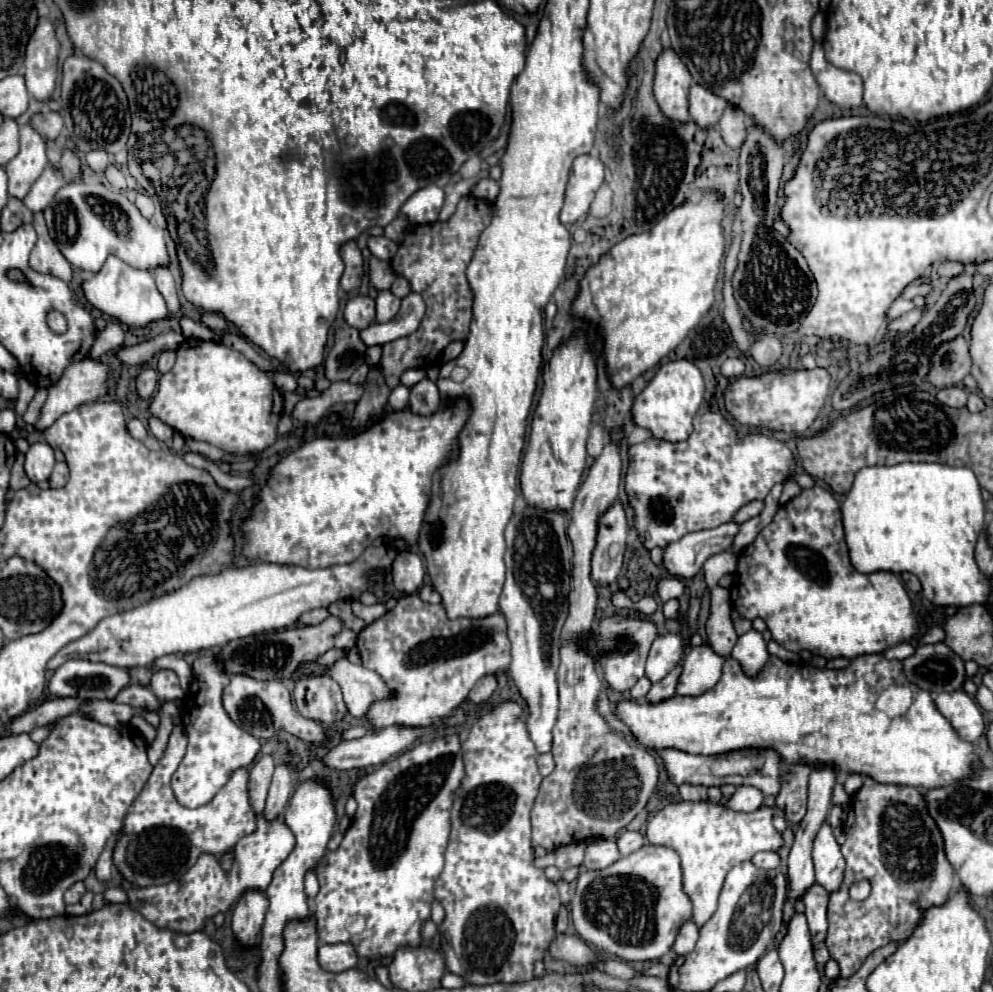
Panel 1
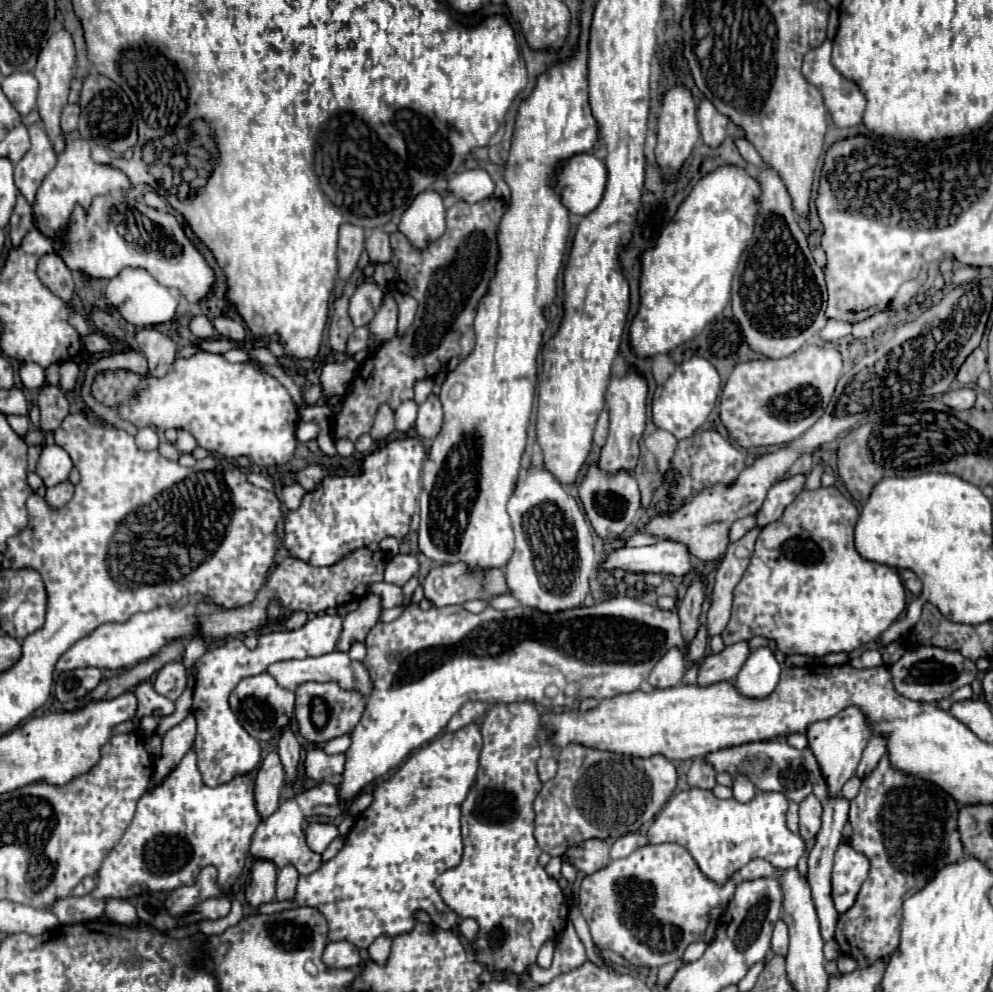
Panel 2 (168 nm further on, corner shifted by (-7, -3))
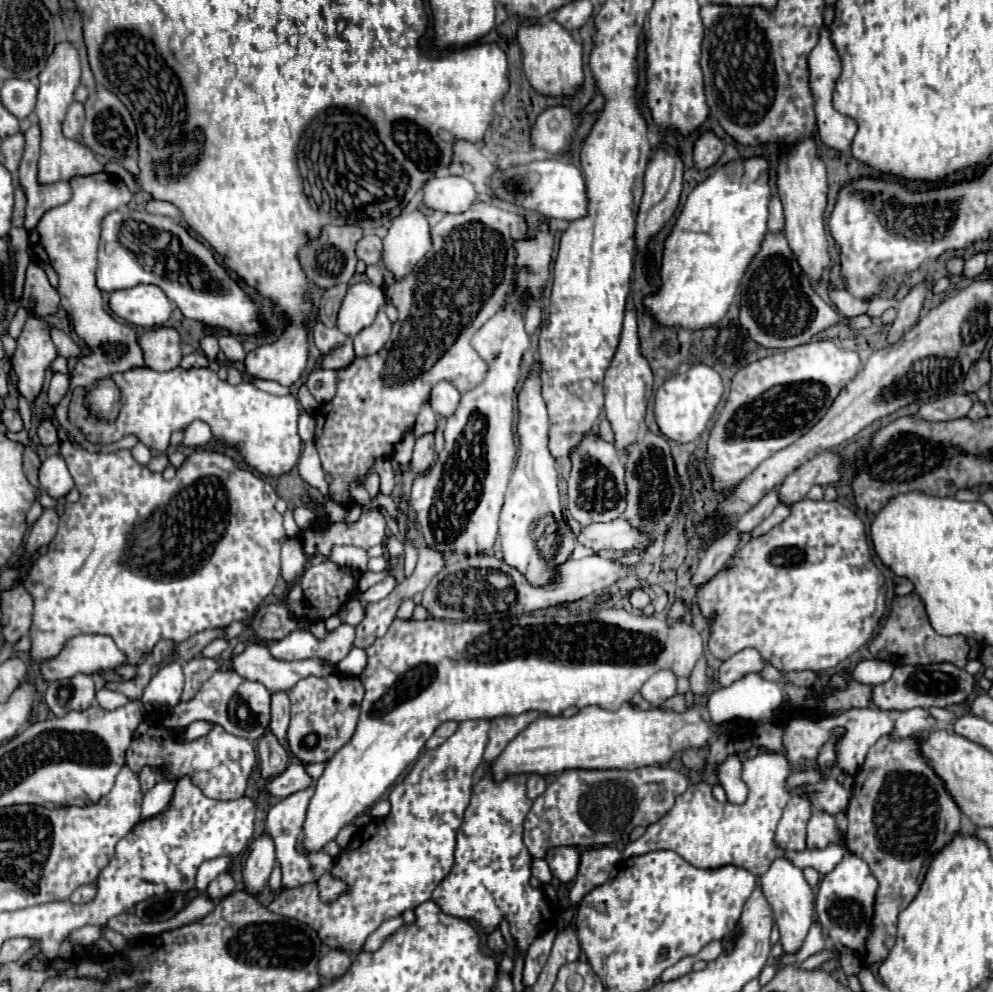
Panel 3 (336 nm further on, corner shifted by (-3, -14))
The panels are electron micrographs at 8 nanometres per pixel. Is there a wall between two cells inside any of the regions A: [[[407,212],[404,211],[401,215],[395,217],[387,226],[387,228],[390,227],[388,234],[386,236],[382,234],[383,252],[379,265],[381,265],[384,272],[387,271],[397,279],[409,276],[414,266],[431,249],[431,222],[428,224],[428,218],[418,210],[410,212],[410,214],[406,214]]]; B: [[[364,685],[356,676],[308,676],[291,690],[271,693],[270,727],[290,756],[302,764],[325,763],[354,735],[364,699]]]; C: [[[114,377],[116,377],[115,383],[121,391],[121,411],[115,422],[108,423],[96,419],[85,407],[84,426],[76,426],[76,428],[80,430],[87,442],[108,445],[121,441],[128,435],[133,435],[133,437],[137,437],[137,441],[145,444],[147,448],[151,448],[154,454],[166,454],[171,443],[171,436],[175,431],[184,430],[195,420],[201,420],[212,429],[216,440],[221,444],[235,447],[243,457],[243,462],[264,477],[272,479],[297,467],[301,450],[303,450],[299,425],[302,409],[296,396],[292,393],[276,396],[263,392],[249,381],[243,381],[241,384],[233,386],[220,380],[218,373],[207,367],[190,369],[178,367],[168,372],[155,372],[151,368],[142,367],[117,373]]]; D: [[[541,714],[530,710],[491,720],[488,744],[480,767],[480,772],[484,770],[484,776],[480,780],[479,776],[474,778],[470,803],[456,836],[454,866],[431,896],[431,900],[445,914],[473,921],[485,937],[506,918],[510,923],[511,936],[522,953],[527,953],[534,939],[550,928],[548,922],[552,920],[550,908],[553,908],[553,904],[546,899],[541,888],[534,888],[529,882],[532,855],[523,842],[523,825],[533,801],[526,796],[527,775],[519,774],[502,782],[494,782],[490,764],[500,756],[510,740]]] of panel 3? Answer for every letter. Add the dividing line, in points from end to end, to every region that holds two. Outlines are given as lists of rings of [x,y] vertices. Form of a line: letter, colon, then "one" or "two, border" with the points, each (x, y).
A: one
B: two, border (287, 691), (290, 703), (289, 722), (285, 732), (287, 746)
C: one
D: one

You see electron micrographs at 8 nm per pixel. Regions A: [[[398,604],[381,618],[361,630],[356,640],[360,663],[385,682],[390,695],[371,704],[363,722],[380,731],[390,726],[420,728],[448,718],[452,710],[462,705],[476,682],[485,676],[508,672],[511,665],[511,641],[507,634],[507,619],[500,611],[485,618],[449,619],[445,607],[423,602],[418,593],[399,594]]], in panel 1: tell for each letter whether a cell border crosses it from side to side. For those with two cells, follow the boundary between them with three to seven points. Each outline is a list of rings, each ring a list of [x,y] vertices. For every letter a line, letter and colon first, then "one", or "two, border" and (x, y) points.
A: one

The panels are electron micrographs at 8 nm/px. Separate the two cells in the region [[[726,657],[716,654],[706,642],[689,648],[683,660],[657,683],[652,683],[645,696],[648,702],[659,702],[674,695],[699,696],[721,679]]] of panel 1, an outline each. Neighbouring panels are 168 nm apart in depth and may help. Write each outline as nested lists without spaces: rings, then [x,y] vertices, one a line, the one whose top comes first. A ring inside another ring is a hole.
[[[706,642],[683,655],[683,670],[676,695],[699,696],[721,679],[726,657],[716,654]]]
[[[683,660],[678,662],[678,665],[674,666],[674,669],[667,674],[666,678],[662,678],[657,683],[652,683],[649,693],[645,696],[645,700],[648,702],[659,702],[676,695],[676,688],[679,683],[683,670]]]

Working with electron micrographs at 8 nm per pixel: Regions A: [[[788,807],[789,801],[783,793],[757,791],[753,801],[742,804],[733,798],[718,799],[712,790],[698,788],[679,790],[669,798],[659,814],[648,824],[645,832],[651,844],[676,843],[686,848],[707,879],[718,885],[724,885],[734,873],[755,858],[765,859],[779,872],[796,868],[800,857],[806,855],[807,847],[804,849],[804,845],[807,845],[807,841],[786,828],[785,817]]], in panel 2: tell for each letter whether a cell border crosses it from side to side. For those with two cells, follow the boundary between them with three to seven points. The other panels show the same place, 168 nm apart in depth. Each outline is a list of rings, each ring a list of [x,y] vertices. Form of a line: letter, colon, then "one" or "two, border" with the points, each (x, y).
A: one

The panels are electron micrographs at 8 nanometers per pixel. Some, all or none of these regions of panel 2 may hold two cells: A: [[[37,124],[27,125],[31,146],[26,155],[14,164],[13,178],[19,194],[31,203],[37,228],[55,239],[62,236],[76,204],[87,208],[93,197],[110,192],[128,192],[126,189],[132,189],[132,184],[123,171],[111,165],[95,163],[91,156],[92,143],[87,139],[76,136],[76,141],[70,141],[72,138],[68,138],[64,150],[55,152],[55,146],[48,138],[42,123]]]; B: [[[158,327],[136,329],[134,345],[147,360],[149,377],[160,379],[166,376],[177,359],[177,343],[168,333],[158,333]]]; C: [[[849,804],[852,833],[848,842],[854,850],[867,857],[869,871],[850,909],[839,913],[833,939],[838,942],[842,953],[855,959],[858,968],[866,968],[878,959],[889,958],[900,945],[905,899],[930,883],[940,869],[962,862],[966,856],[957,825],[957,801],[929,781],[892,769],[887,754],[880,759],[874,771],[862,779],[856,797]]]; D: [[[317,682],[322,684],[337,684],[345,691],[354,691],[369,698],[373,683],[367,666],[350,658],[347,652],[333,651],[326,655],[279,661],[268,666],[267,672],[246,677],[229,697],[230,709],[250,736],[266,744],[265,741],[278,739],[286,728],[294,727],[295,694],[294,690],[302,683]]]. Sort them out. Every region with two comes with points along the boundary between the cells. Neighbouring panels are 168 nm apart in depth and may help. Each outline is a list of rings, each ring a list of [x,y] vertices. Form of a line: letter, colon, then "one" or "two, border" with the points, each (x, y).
A: two, border (58, 153), (55, 165), (43, 177), (35, 190), (32, 204)
B: one
C: one
D: two, border (266, 672), (281, 686), (293, 692)

